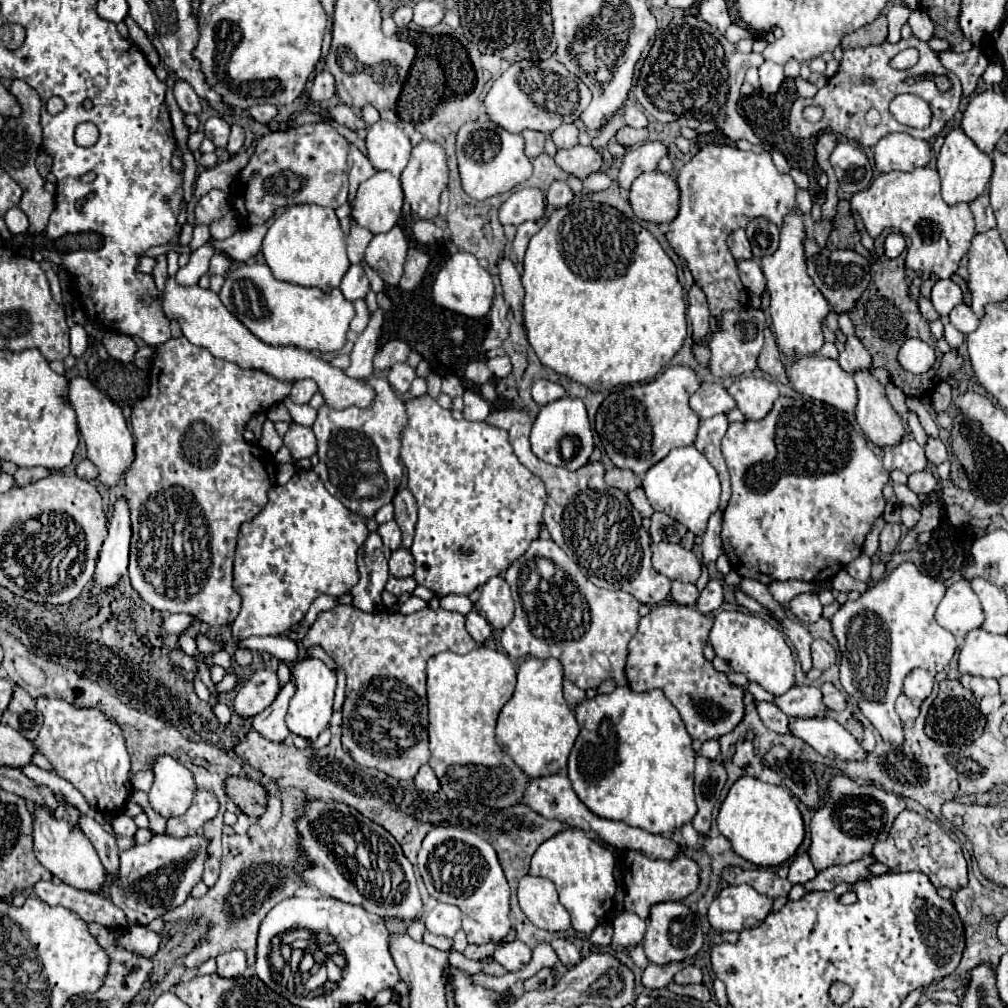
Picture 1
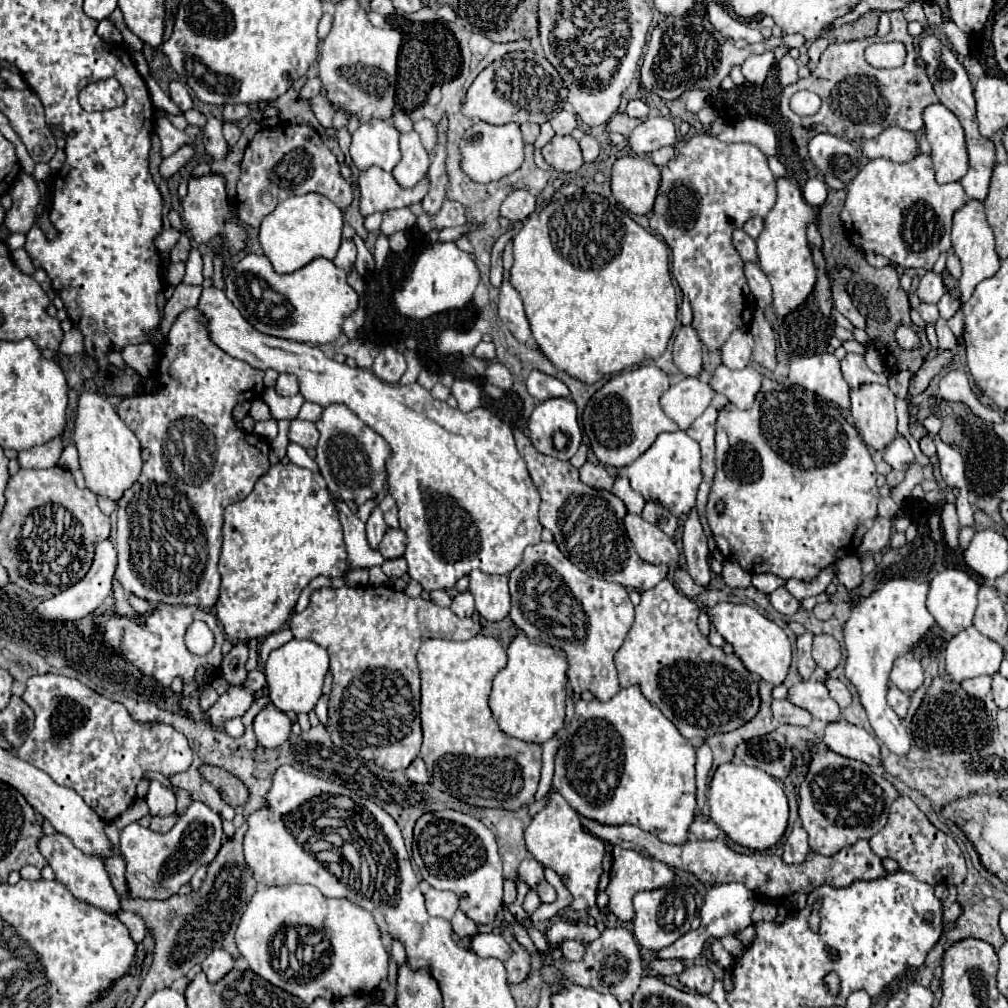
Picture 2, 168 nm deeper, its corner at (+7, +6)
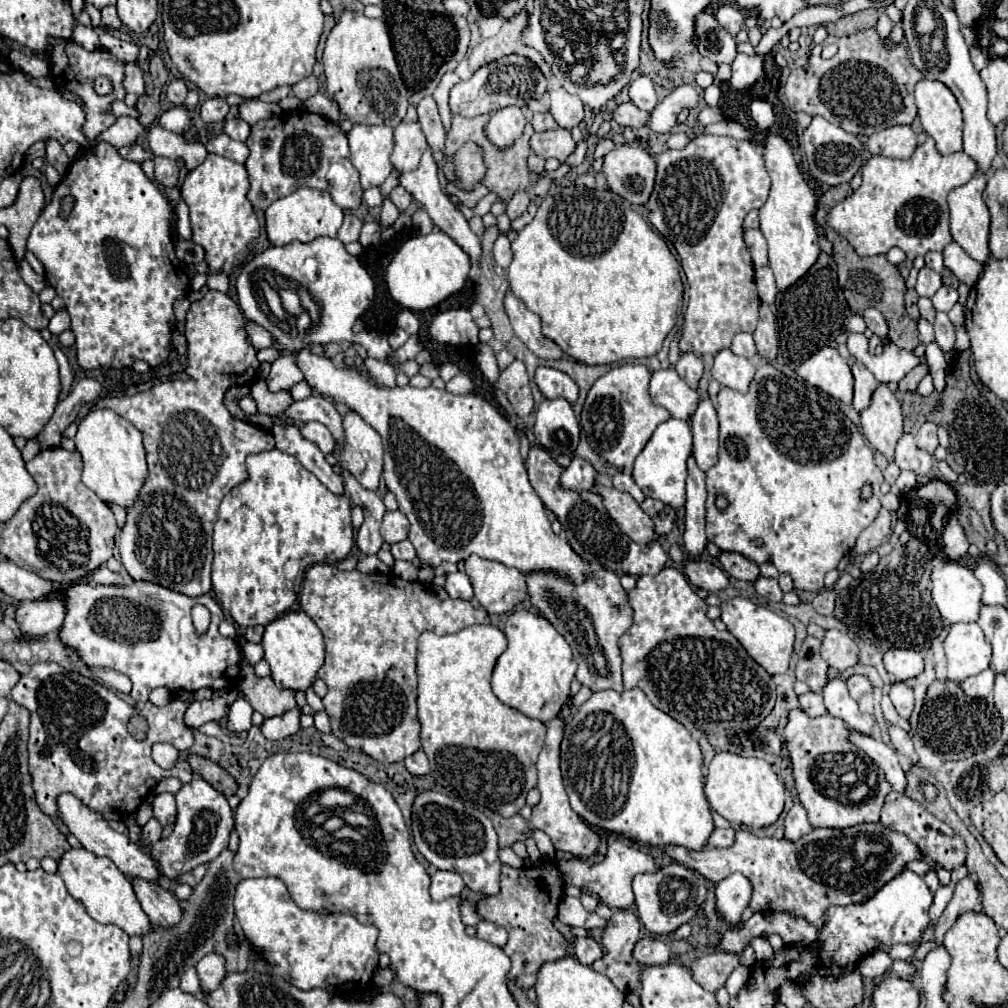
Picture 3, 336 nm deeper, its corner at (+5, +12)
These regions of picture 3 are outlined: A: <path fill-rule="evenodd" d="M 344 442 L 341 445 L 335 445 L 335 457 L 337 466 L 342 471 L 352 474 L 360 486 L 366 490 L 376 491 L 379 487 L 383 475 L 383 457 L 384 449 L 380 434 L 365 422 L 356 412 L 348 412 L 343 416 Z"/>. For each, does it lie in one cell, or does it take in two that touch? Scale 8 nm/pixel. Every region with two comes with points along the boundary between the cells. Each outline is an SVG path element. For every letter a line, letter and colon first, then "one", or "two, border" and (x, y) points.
A: one

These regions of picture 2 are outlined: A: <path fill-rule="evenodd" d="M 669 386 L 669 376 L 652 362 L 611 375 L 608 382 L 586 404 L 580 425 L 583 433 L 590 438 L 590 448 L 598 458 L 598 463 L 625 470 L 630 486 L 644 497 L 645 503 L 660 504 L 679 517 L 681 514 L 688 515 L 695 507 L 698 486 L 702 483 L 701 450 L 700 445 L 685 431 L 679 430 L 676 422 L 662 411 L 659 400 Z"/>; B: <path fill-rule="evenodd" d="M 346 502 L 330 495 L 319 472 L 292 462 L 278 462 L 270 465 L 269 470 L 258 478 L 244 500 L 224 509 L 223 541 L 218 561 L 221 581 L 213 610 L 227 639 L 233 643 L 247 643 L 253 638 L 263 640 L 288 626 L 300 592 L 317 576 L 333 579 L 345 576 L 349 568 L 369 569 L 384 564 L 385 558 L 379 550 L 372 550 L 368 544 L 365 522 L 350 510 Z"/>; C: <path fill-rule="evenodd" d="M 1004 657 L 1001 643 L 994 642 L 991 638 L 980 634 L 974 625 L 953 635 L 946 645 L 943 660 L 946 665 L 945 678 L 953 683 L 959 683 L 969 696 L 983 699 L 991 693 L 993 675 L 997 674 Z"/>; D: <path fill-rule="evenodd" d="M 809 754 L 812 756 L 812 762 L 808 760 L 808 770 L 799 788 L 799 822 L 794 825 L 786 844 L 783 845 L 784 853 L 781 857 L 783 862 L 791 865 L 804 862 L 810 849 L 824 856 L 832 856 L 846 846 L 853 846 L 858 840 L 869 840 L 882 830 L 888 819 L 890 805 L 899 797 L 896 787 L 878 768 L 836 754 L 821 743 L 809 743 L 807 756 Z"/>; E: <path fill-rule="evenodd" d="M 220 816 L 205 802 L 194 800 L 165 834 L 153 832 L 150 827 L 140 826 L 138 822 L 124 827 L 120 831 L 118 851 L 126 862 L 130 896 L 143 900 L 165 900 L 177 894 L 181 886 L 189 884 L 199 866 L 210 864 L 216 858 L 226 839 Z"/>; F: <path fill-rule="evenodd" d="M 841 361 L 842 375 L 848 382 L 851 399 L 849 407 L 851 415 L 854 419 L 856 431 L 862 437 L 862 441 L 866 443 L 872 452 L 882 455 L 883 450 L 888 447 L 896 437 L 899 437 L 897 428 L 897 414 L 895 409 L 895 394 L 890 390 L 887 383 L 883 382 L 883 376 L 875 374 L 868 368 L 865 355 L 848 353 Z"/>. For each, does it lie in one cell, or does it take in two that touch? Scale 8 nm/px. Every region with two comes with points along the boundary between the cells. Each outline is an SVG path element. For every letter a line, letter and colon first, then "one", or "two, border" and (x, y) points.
A: two, border (678, 428), (676, 431), (662, 431), (625, 470)
B: two, border (332, 496), (331, 499), (338, 512), (338, 519), (342, 526), (342, 537), (350, 567)
C: two, border (992, 676), (982, 674), (965, 679), (960, 684)
D: two, border (799, 821), (807, 834), (808, 846), (810, 848)
E: one
F: two, border (882, 382), (863, 383), (851, 390)

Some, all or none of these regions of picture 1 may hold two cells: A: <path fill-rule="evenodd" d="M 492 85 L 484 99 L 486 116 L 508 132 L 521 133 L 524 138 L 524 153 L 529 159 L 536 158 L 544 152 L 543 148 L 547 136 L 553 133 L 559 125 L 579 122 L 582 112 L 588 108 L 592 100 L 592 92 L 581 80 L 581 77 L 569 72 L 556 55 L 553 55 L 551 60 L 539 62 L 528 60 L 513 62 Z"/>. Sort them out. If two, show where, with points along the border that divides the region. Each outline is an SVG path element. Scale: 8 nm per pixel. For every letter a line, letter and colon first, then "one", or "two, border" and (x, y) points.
A: two, border (520, 132), (523, 129), (529, 128), (542, 131), (547, 135)

